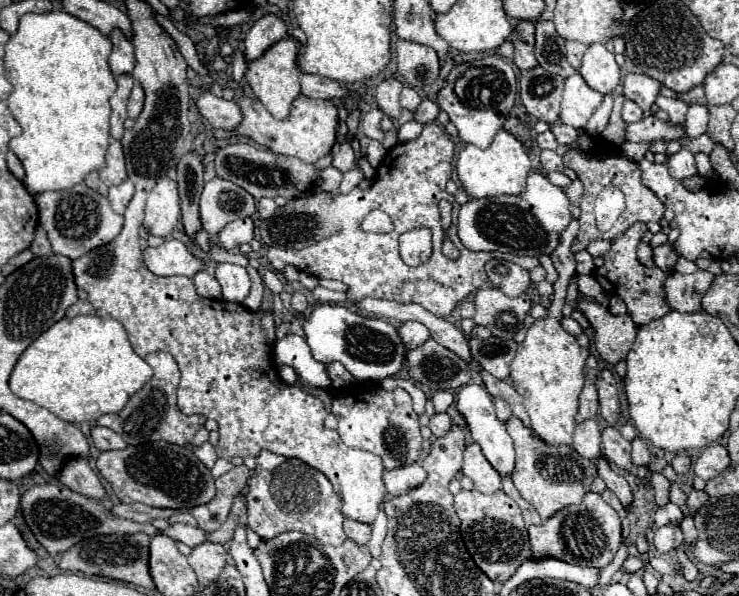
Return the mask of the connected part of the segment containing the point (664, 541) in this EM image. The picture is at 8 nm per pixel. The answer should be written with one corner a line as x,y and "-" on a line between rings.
662,526
654,532
654,546
660,554
666,554
684,544
684,536
678,526

